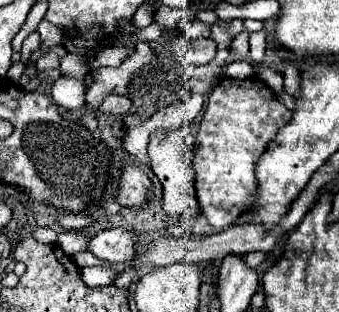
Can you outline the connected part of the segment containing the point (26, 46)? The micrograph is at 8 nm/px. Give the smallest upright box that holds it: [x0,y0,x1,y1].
[20,33,39,59]

